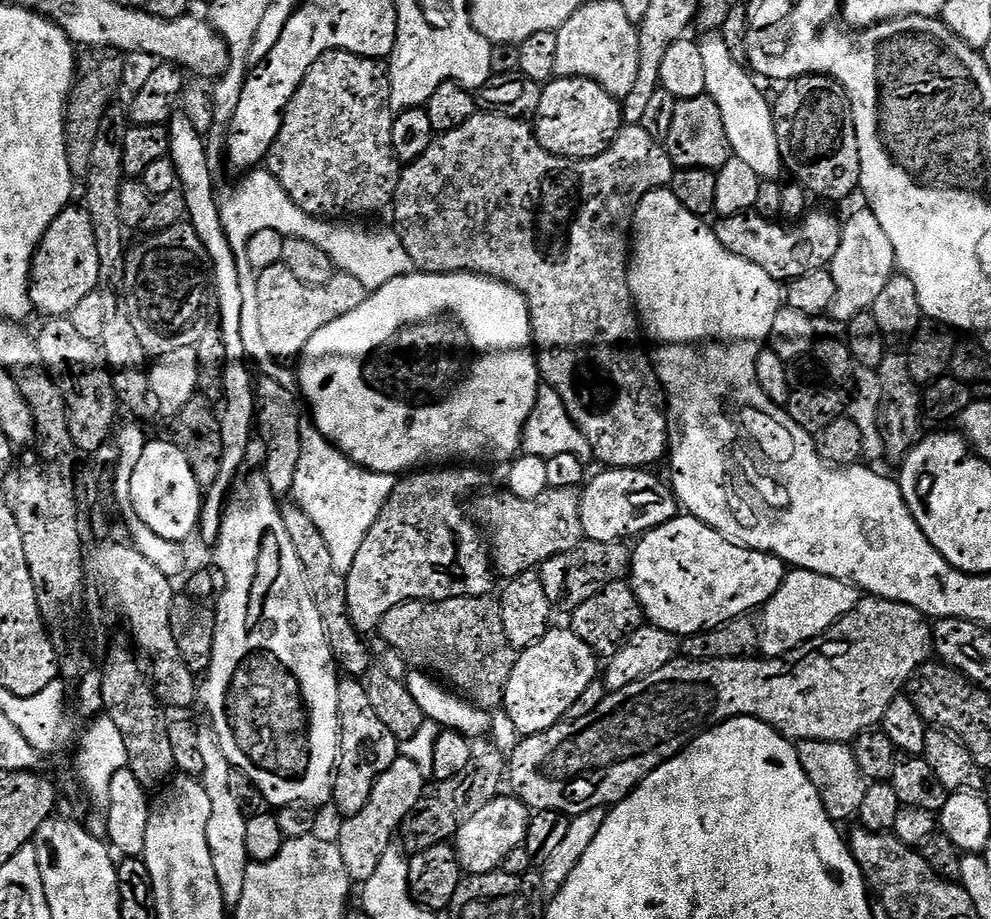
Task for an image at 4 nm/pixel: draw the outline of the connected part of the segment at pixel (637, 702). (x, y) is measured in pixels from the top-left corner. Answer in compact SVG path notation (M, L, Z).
M868 594L859 600L848 614L826 629L820 636L797 646L792 652L785 653L784 656L772 659L757 658L758 660L752 660L756 658L741 658L738 660L677 658L671 660L669 664L662 666L662 670L654 670L654 674L634 682L621 692L608 692L602 706L598 706L598 710L586 714L586 718L561 722L545 732L523 737L510 752L510 767L507 769L506 776L510 784L512 780L511 795L536 812L564 812L570 818L582 814L586 810L607 809L609 806L615 806L620 801L625 800L652 771L658 766L662 766L670 758L677 756L678 753L683 752L703 732L707 732L708 729L715 728L717 724L724 724L727 720L733 720L739 716L753 716L756 720L766 722L775 732L779 732L781 736L787 736L793 742L802 740L851 742L861 732L867 732L868 729L879 725L881 718L886 714L886 706L890 706L890 702L894 702L894 698L905 691L906 685L917 675L920 665L929 663L933 652L932 624L929 617L923 616L918 610L914 610L914 606L906 606L902 602L883 600L880 596Z

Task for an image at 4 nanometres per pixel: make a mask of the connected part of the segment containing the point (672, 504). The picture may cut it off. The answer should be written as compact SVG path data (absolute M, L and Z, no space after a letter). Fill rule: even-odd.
M608 468L589 479L580 492L582 530L594 542L624 542L670 522L678 515L675 492L655 476L655 471L642 468Z

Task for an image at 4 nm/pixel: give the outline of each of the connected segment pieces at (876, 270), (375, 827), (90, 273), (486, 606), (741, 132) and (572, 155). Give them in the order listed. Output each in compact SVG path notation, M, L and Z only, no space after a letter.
M860 206L849 220L843 221L838 254L834 254L830 271L836 283L836 297L830 309L830 316L841 322L850 321L856 315L871 310L878 294L882 294L882 286L886 286L890 277L897 275L894 246L890 243L886 230L882 230L878 218L874 218L867 206Z
M398 758L383 772L362 810L357 816L347 817L340 828L338 843L342 850L342 860L346 862L346 870L353 881L363 882L378 870L378 862L382 862L382 854L393 847L392 835L401 831L402 825L412 815L416 804L424 797L426 777L414 762Z
M69 206L54 218L54 222L40 239L32 259L32 279L28 282L28 297L32 299L33 309L41 312L44 318L64 318L98 286L98 246L94 246L94 222L90 214L80 206Z
M459 596L438 601L411 600L399 604L383 616L378 634L392 647L389 649L403 657L407 665L419 671L434 673L479 707L493 710L503 705L506 685L513 674L519 653L506 638L500 603L495 597Z
M709 35L705 40L708 41L703 41L700 44L700 49L702 50L702 63L706 69L706 95L722 110L722 126L726 126L726 138L732 147L732 156L742 158L742 162L747 162L754 170L754 174L758 174L764 180L776 180L779 177L779 172L782 172L782 161L772 121L770 100L760 93L759 86L755 84L757 81L754 79L753 73L741 61L736 60L734 54L730 54L730 50L726 50L726 42L721 40L719 35Z
M561 76L542 87L542 102L534 117L534 131L546 151L565 160L589 160L602 154L616 141L624 124L622 104L598 82Z

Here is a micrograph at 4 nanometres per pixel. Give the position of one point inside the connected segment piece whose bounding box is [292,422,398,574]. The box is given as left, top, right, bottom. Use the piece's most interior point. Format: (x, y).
(343, 499)

